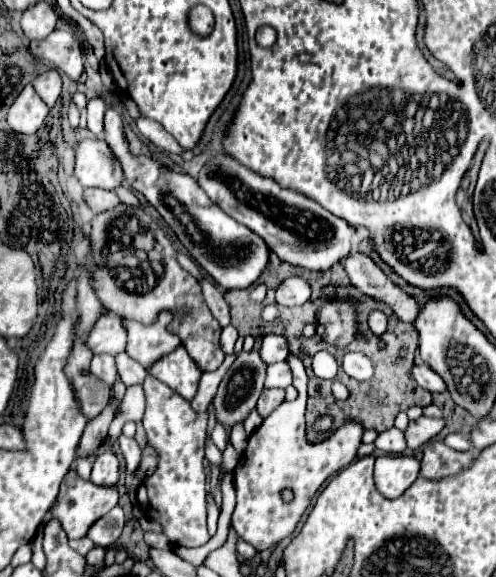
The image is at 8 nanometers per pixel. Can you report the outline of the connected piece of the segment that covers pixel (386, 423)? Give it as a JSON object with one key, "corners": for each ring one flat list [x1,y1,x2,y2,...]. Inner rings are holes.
{"corners":[[388,313,388,329,382,337,374,337,370,333,370,337,356,341,354,345,350,345,346,351,364,351,372,363,374,363,374,377,370,381,350,381,350,385,346,385,350,389,350,399,348,401,336,401,334,397,330,397,330,393,318,393,316,387,308,385,308,411,306,411,306,435,312,435,314,429,314,421,318,413,328,413,336,419,336,425,344,423,348,417,362,423,364,429,374,429,376,433,386,431,394,425,396,415,402,411,402,397,404,397,404,411,408,411,412,405,418,407,426,407,432,403,432,395,418,387,414,377,410,377,410,369,414,365,414,351,418,347,418,333,412,325,400,323,392,313],[362,343,362,349,358,349,358,345],[400,347,406,347,406,357,398,359,398,351]]}

